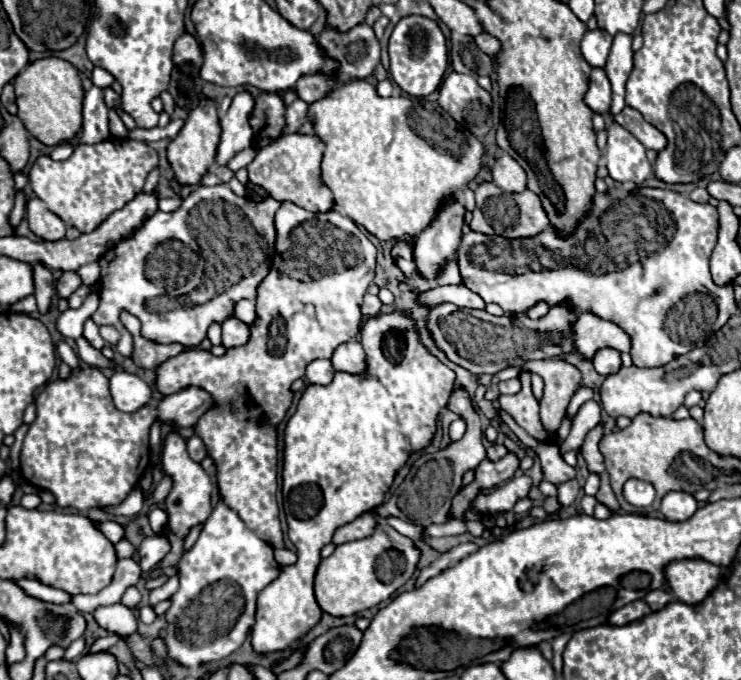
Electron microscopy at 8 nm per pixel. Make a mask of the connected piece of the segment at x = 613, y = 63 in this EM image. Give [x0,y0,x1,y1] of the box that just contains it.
[605,36,633,116]

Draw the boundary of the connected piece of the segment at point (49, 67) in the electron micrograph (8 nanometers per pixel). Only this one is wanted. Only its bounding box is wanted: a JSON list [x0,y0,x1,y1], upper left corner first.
[13,58,83,146]

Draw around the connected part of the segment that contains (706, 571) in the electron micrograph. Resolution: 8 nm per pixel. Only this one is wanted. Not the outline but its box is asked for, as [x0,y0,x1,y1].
[663,558,721,604]

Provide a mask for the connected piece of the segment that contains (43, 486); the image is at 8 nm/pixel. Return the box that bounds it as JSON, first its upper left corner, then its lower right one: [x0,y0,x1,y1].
[21,368,157,510]

